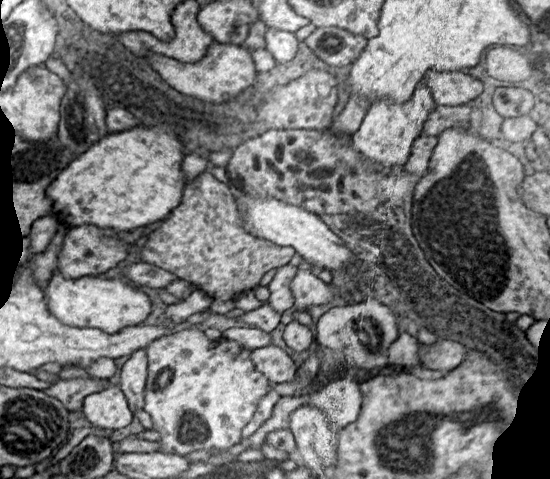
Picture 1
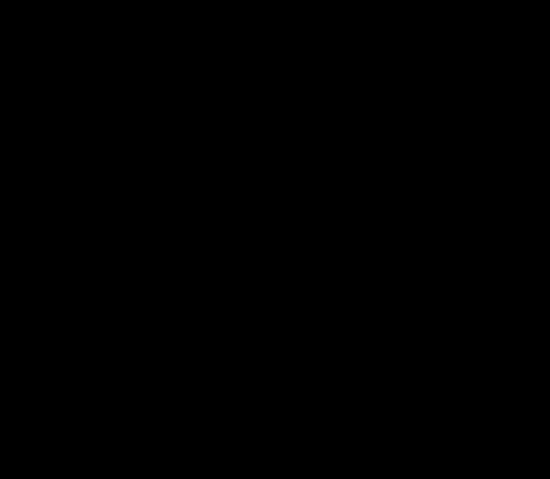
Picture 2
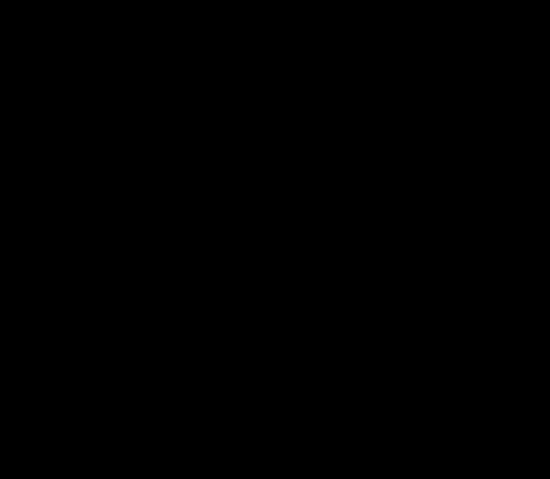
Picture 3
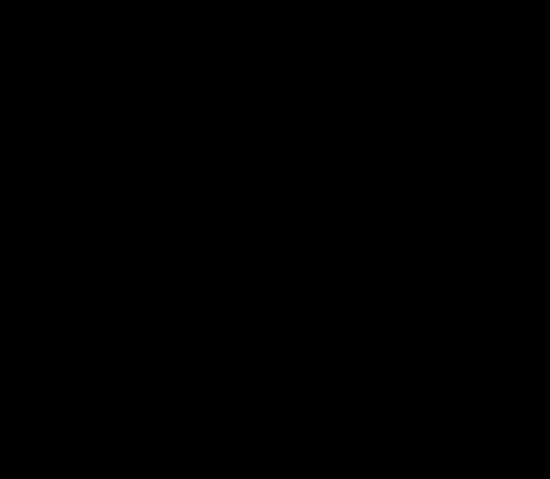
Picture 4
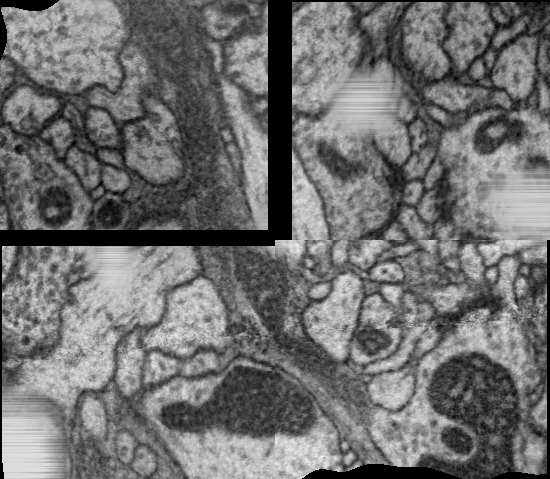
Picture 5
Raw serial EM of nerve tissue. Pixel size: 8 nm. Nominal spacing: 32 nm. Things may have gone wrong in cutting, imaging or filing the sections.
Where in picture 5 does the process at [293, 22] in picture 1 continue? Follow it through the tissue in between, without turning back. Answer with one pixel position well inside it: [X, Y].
[88, 169]

